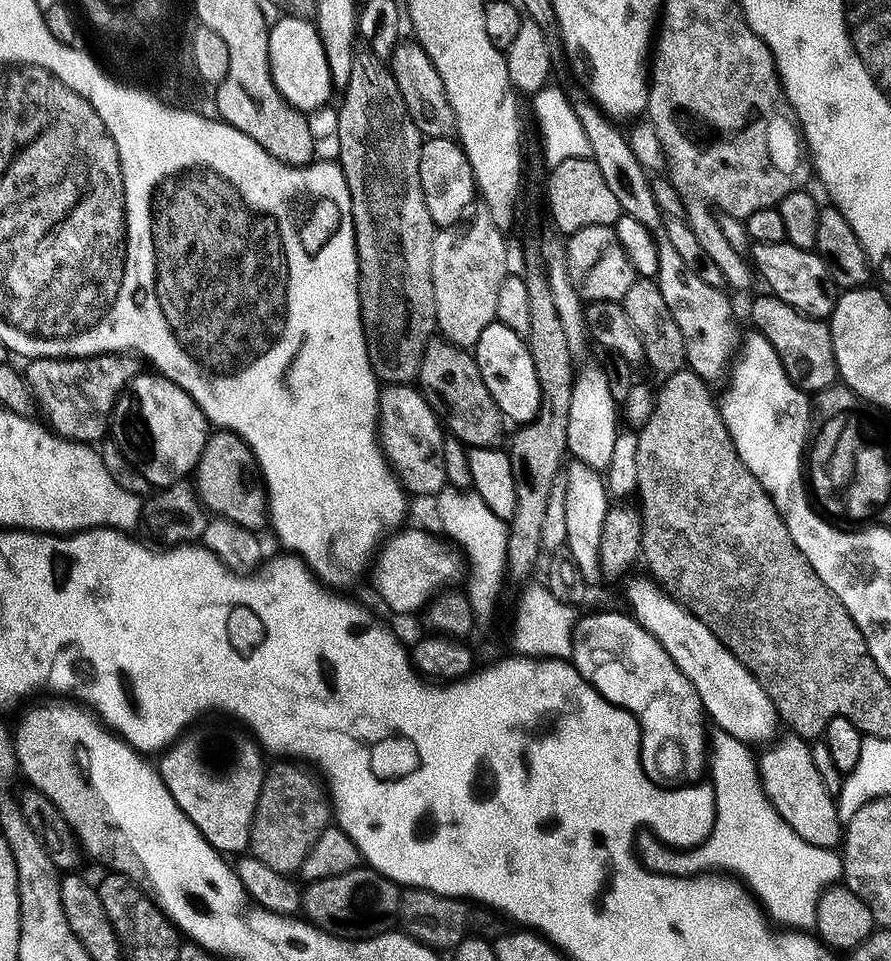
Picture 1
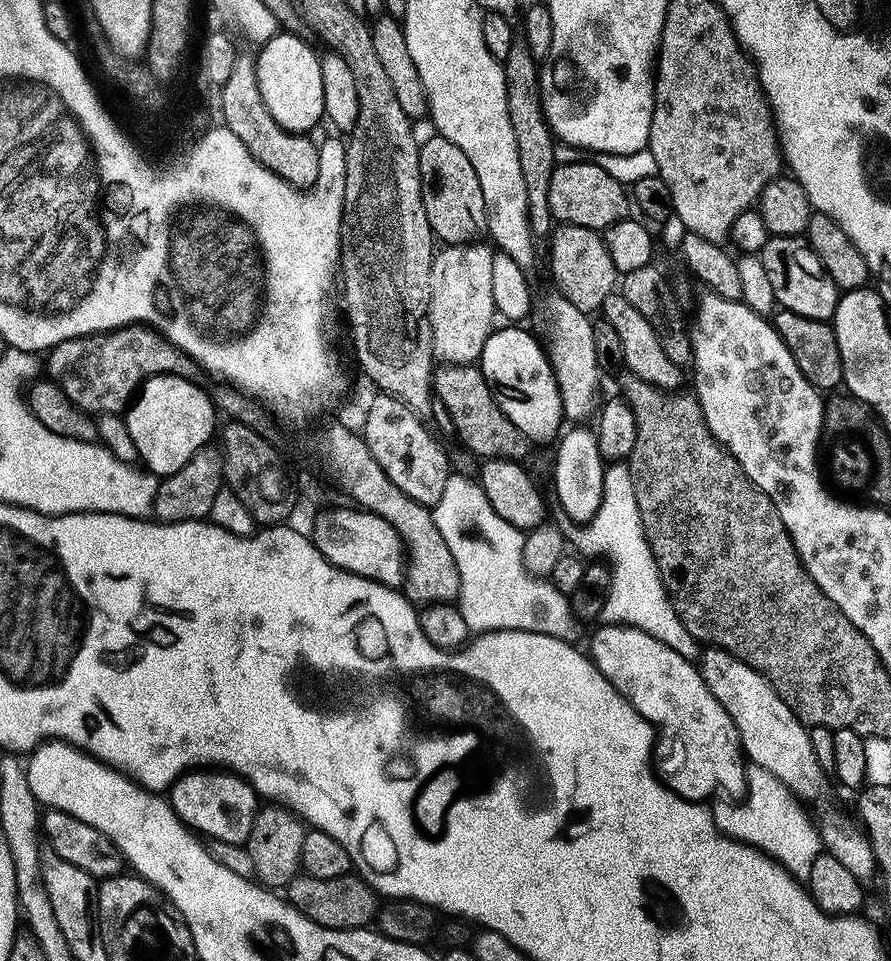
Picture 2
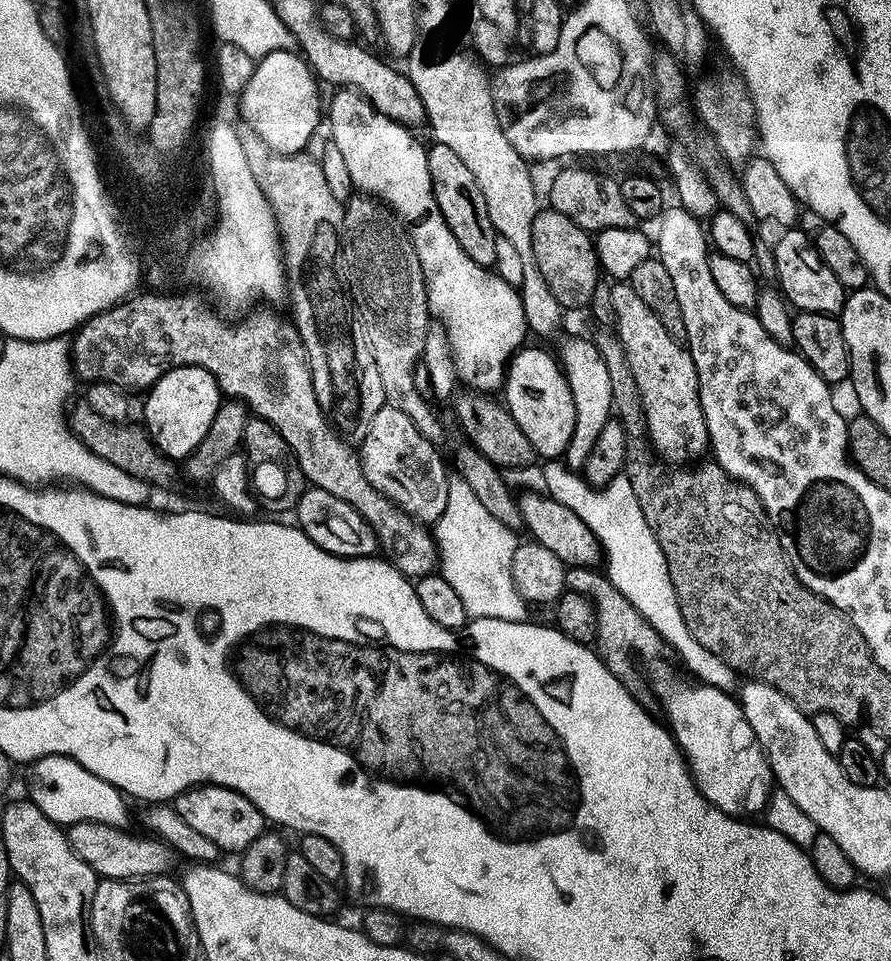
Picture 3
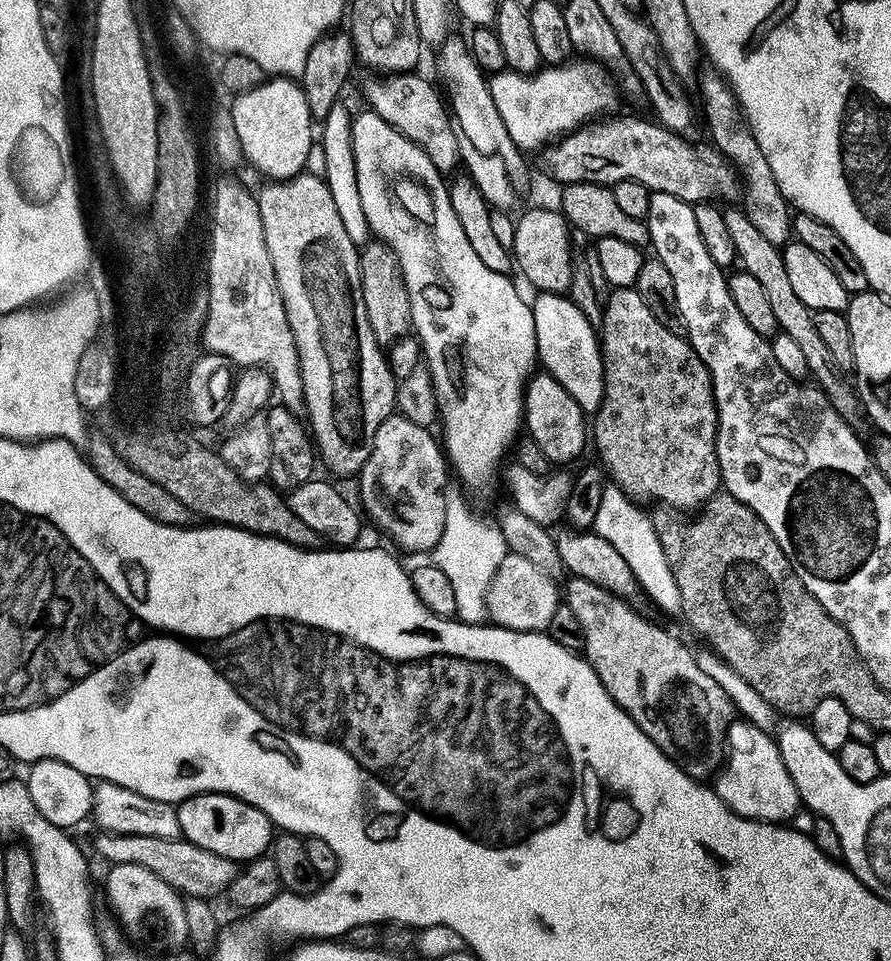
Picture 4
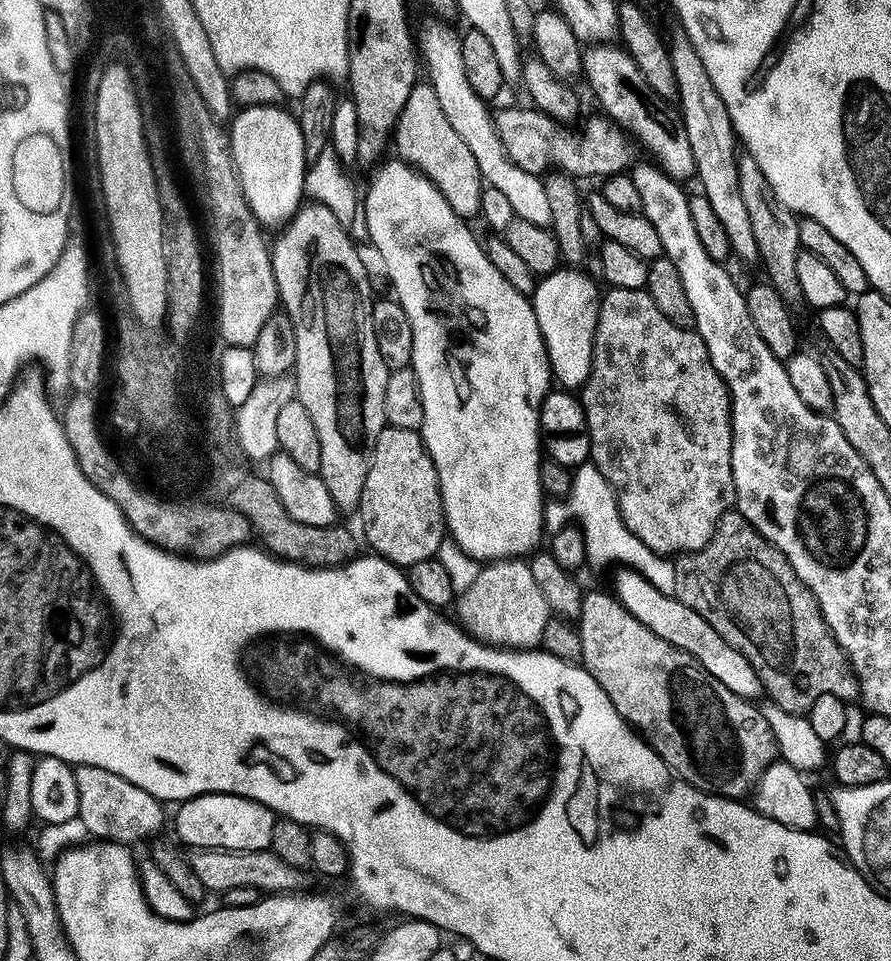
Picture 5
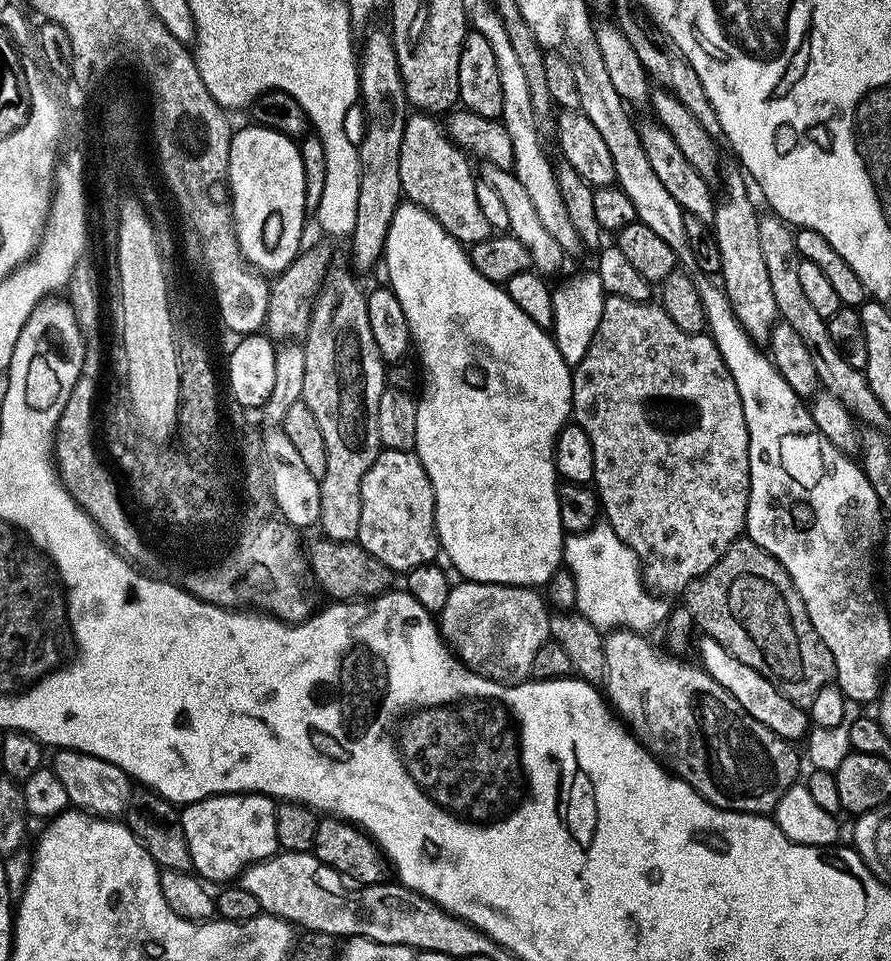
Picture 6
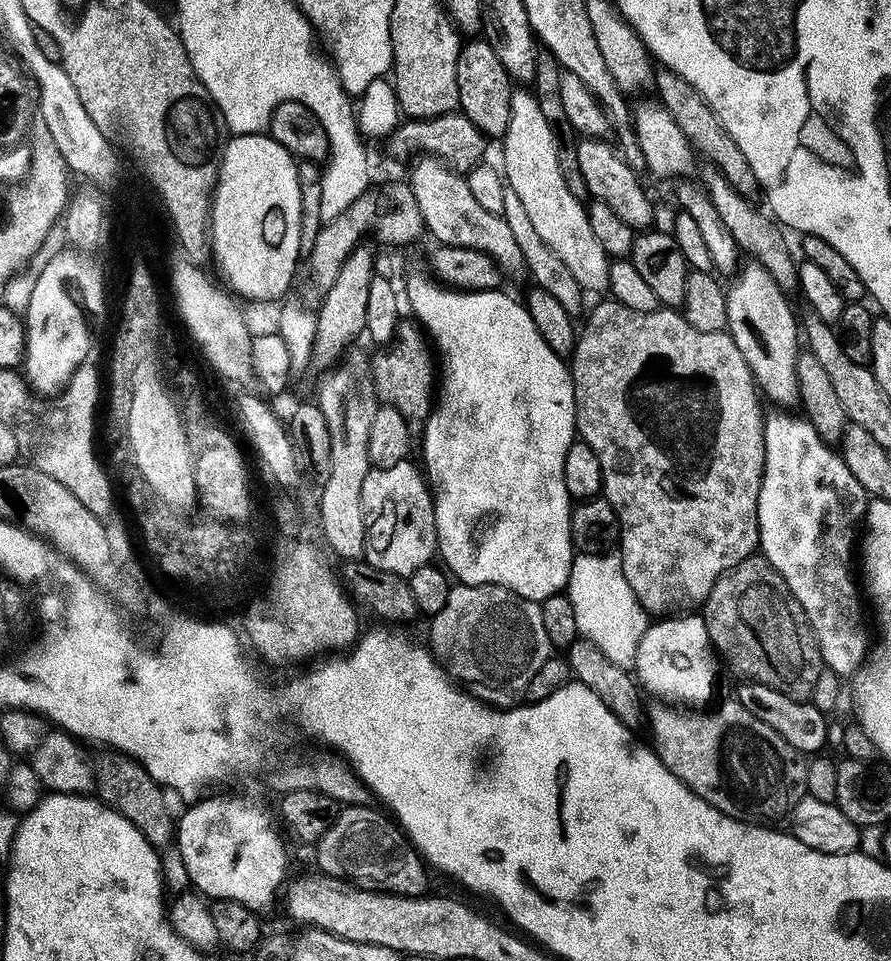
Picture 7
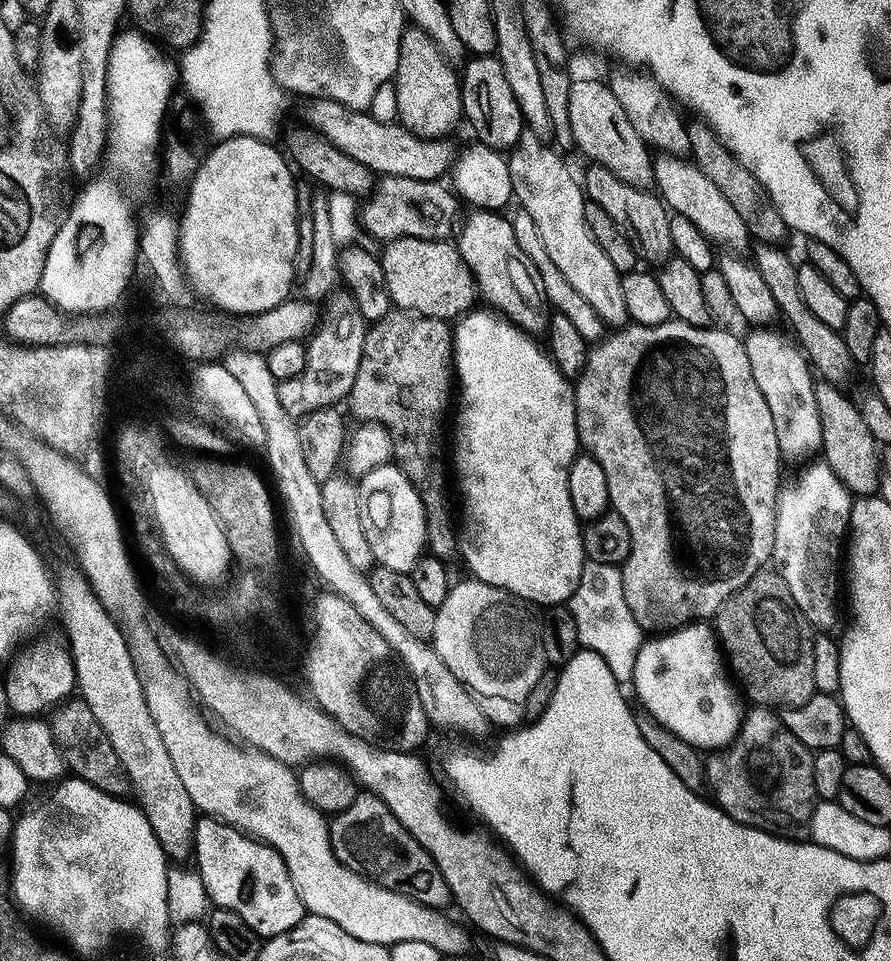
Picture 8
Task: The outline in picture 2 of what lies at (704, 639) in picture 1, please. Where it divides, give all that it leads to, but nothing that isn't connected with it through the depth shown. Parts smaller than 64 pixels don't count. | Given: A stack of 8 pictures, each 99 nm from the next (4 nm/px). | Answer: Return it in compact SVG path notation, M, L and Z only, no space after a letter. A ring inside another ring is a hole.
M705 647L698 667L714 698L718 698L726 714L730 714L740 735L740 746L745 757L751 763L762 766L762 770L770 770L770 774L774 774L774 778L783 782L792 795L801 801L818 799L827 790L828 780L824 777L823 766L816 761L813 733L794 715L790 706L782 702L770 682L746 666L746 662L723 652L721 648Z

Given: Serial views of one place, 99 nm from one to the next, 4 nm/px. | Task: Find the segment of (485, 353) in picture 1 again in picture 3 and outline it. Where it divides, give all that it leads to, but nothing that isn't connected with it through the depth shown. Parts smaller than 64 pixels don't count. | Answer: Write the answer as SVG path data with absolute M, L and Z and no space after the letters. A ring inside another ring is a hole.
M521 347L508 361L502 385L502 403L514 422L518 422L522 434L530 438L530 446L534 446L537 457L545 461L560 460L574 437L574 398L559 359L544 348L528 347Z

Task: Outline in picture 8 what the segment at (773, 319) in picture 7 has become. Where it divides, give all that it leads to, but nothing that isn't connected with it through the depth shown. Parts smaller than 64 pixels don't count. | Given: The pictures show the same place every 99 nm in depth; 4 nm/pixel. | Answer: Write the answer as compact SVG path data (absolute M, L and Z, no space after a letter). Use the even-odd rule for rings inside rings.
M756 326L749 336L743 337L746 358L750 360L750 374L766 398L770 418L774 418L774 434L778 434L781 457L785 461L804 460L815 452L817 455L822 442L813 373L803 351L787 335L784 337L774 329L772 326Z

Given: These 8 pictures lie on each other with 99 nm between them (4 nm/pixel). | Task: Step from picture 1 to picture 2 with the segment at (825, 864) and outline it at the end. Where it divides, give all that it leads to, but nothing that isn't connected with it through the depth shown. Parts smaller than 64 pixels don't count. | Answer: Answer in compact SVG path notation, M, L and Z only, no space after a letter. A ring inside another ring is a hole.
M749 763L746 768L748 774L748 786L740 799L720 798L715 801L712 808L712 819L716 822L716 829L732 840L740 840L752 848L758 848L761 852L772 857L797 880L807 881L810 874L810 866L814 866L814 858L822 855L820 843L820 831L817 825L804 813L801 801L792 795L792 791L786 787L770 770L762 770L762 766Z

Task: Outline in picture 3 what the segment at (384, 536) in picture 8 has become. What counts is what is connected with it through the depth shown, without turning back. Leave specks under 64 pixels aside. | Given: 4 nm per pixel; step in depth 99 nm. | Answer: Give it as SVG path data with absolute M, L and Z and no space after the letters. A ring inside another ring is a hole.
M389 404L374 414L366 438L358 445L366 480L394 506L425 526L435 525L446 509L450 468L444 465L440 451L437 445L418 434L418 426L402 410L394 410Z

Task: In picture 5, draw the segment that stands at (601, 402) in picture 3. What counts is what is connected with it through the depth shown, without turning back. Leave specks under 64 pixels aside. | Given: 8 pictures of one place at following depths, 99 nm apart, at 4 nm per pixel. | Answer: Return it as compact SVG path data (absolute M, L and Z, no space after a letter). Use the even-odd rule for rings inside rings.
M558 268L543 277L531 305L544 339L545 351L552 367L555 381L566 390L583 387L592 369L592 352L597 324L600 289L588 276L576 268Z

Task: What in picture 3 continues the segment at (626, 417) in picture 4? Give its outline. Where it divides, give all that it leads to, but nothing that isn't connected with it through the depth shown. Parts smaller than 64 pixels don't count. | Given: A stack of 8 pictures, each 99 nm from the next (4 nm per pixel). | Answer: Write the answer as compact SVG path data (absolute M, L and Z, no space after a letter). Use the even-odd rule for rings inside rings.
M616 282L612 284L611 301L615 314L615 332L623 348L626 350L627 362L630 365L635 386L639 392L640 402L644 410L644 420L648 430L649 445L658 456L669 465L680 466L693 460L701 459L709 449L708 431L705 416L702 414L700 390L698 386L697 368L685 345L670 338L662 322L651 313L638 294L634 294L631 283Z

